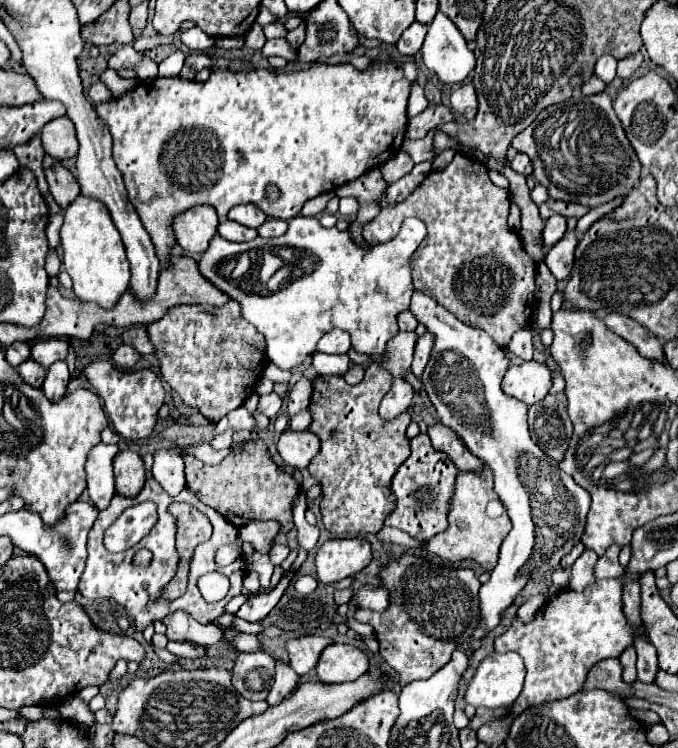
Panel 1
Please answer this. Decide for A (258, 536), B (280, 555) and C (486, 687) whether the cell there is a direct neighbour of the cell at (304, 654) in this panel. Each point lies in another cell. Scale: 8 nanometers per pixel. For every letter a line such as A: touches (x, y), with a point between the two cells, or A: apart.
A: apart
B: apart
C: apart

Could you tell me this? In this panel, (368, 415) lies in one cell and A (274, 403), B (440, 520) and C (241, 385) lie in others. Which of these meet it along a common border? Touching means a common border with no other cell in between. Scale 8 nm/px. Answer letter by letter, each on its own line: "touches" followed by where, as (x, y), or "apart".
A: apart
B: touches (390, 484)
C: apart

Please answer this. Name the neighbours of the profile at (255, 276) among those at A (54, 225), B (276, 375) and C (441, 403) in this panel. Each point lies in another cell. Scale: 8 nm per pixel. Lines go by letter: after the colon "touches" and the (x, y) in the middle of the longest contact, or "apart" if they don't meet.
A: apart
B: touches (278, 367)
C: touches (410, 299)

